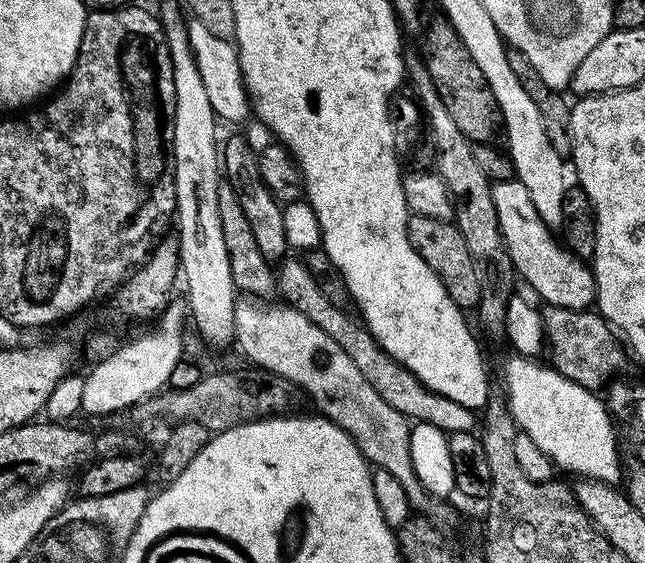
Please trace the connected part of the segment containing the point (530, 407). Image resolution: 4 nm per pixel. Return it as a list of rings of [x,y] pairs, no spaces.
[[[512,354],[512,357],[504,364],[504,393],[512,421],[516,423],[519,431],[525,432],[533,439],[535,446],[542,454],[549,457],[557,469],[565,468],[573,472],[573,477],[586,480],[600,480],[603,484],[619,485],[622,480],[622,460],[616,453],[616,428],[612,425],[612,416],[609,405],[603,399],[600,400],[591,388],[578,386],[578,382],[570,382],[562,374],[558,374],[555,368],[536,364],[535,359]]]

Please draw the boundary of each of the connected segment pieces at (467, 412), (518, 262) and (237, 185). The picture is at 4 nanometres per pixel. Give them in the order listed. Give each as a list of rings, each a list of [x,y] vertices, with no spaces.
[[[285,259],[279,268],[275,273],[276,286],[283,303],[306,314],[306,318],[310,318],[310,322],[314,322],[314,326],[318,326],[318,330],[326,330],[326,334],[330,334],[330,338],[334,338],[334,342],[338,342],[338,346],[342,346],[342,350],[346,350],[346,354],[350,354],[354,366],[358,366],[358,370],[362,370],[362,378],[366,378],[366,382],[370,382],[370,386],[374,386],[374,390],[378,390],[378,394],[382,394],[382,402],[390,402],[390,406],[394,406],[394,410],[398,410],[408,417],[409,421],[429,423],[445,434],[472,432],[475,429],[475,424],[477,427],[477,413],[469,408],[465,401],[446,398],[446,394],[438,394],[434,390],[430,390],[413,372],[406,370],[406,366],[402,366],[397,360],[390,358],[390,354],[386,354],[386,350],[382,350],[378,346],[373,336],[368,333],[367,328],[351,311],[344,311],[334,306],[322,294],[317,277],[310,274],[303,259]]]
[[[515,178],[502,180],[492,184],[492,197],[494,210],[498,214],[498,226],[512,265],[516,267],[517,277],[521,281],[528,280],[529,286],[544,299],[545,305],[591,309],[596,298],[596,278],[591,267],[563,247],[553,229],[542,222],[534,210],[534,202],[530,202],[530,194],[526,194],[526,186]]]
[[[232,136],[222,144],[222,172],[226,182],[238,194],[238,202],[242,202],[242,210],[250,221],[250,230],[258,241],[258,250],[269,262],[280,262],[289,251],[286,233],[282,223],[282,206],[266,190],[262,182],[262,174],[258,174],[258,152],[244,136]]]

